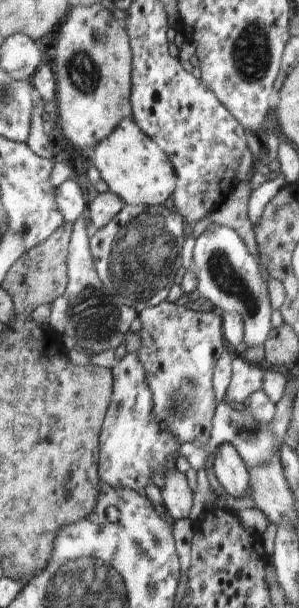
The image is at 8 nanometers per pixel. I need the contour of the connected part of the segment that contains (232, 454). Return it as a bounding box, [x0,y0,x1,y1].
[212,443,249,497]

